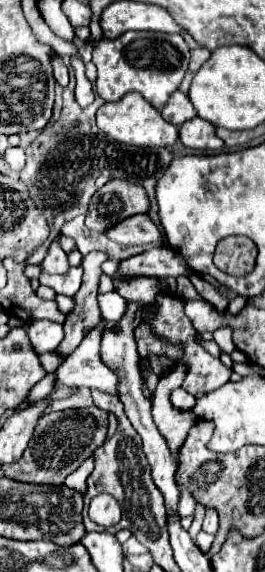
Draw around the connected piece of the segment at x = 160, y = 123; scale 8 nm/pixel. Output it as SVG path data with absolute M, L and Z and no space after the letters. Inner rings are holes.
M127 93L123 99L115 103L105 103L103 107L99 107L97 127L109 137L113 137L115 141L125 143L125 145L151 145L151 147L163 145L167 147L167 145L173 145L179 137L177 127L165 121L161 113L155 107L151 107L139 93Z

